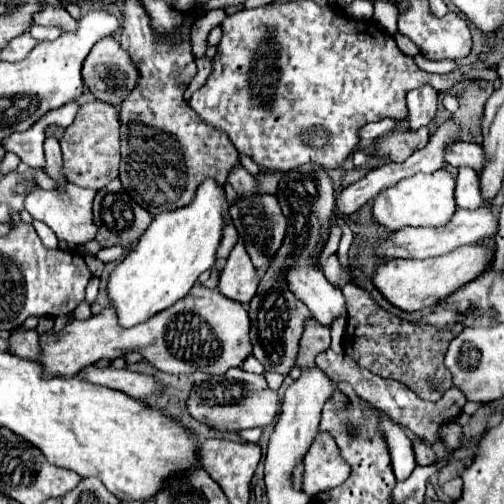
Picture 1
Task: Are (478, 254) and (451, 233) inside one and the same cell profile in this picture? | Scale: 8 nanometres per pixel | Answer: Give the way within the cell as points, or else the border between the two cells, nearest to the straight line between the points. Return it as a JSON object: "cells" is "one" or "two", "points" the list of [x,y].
{"cells":"two","points":[[388,259],[428,259],[429,257],[436,257],[450,253],[452,250],[457,249],[457,247],[485,243]]}

